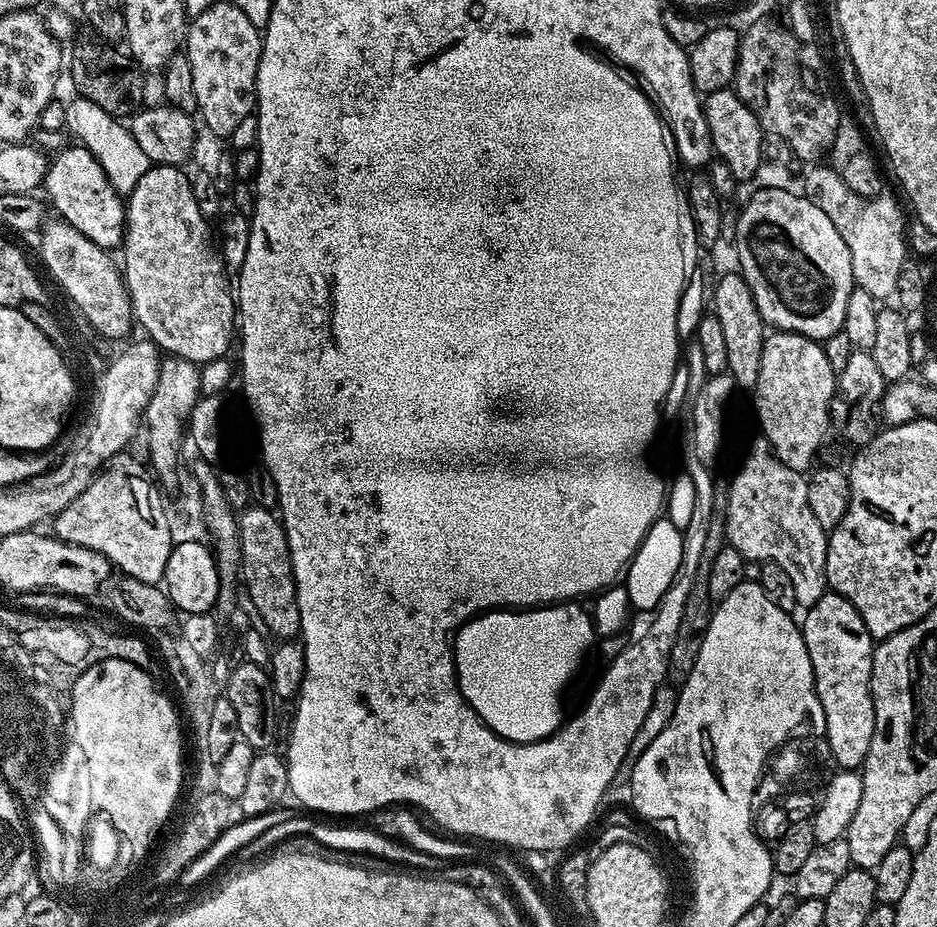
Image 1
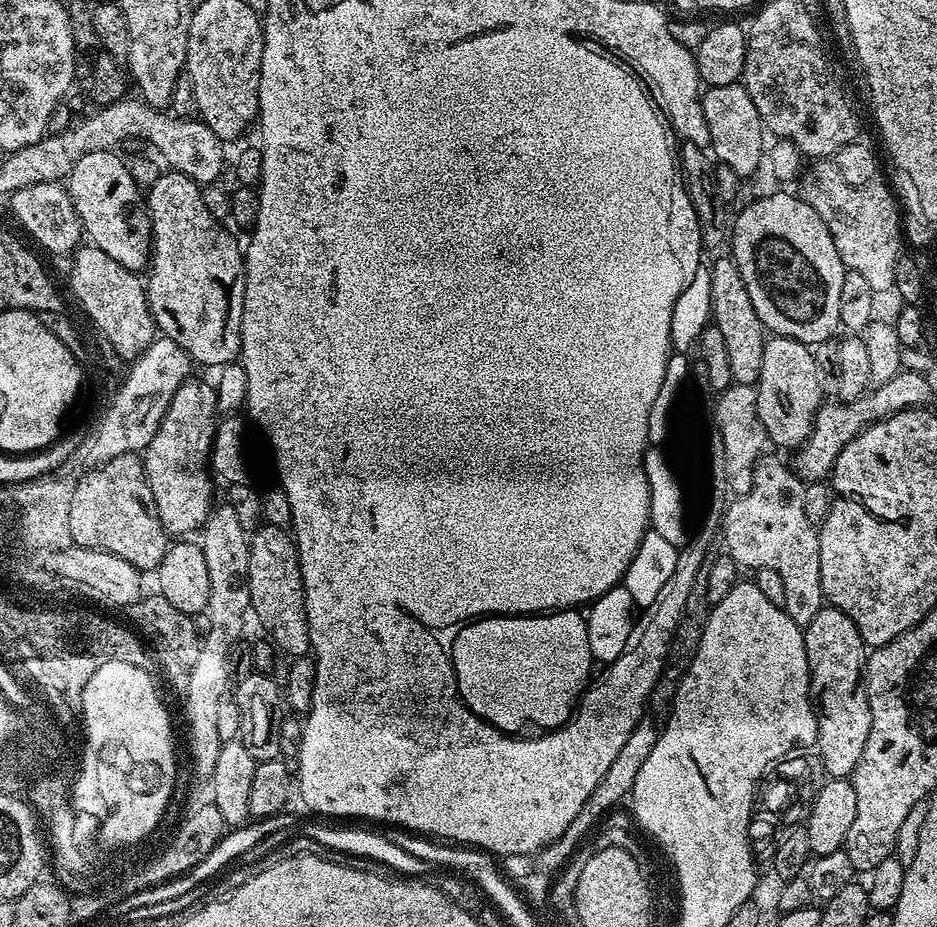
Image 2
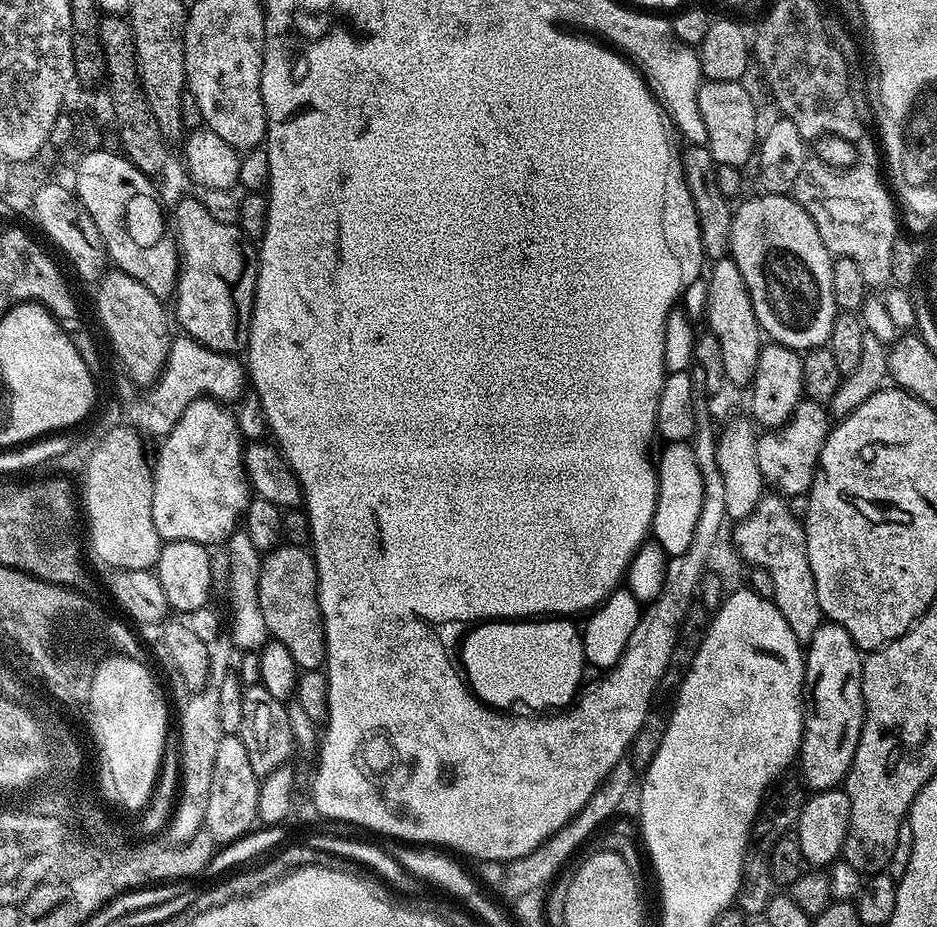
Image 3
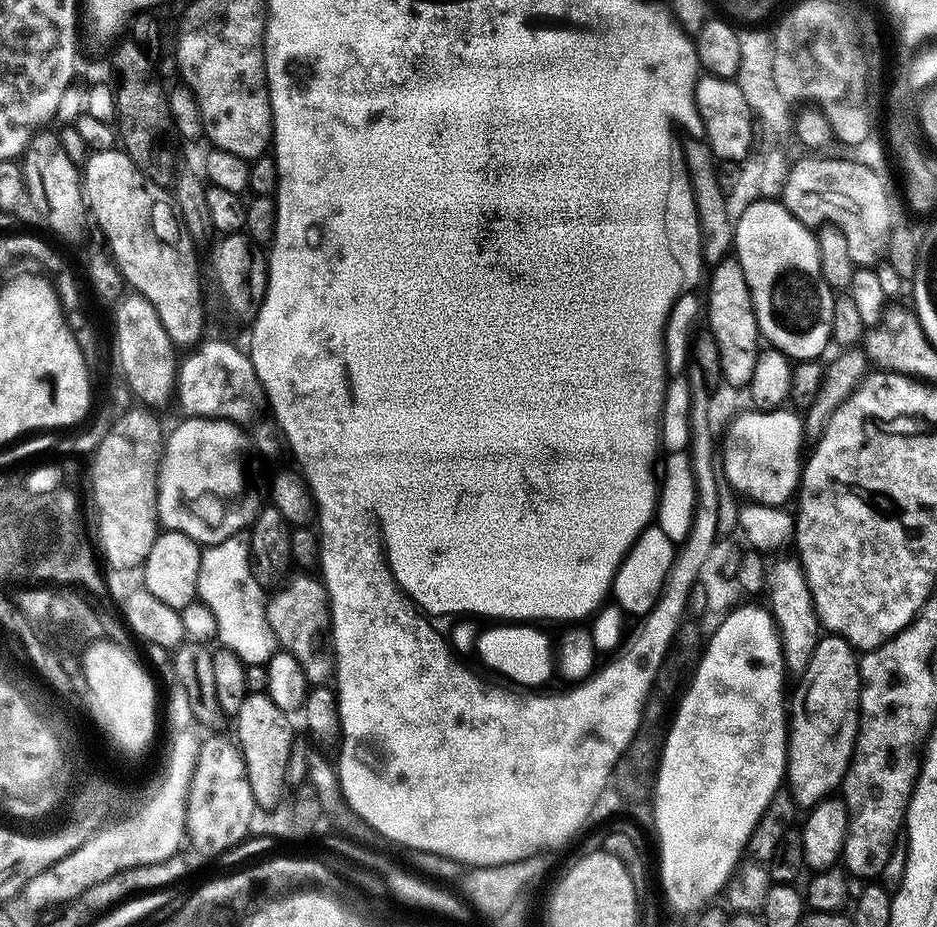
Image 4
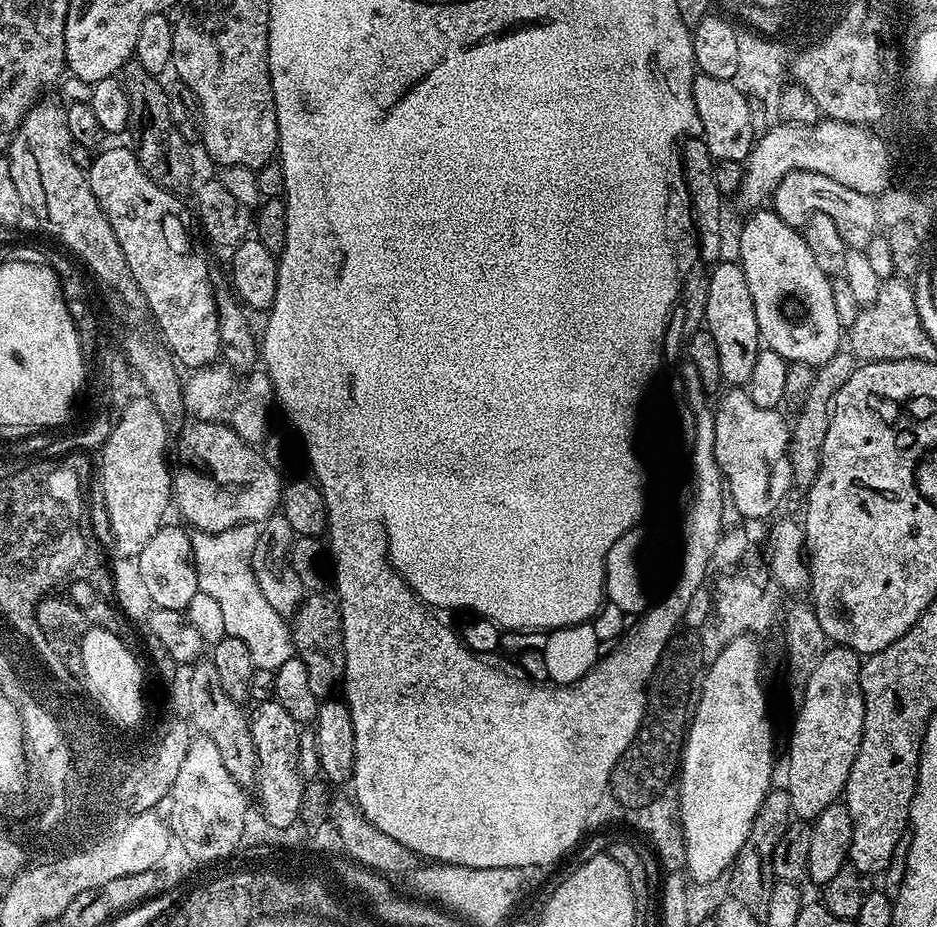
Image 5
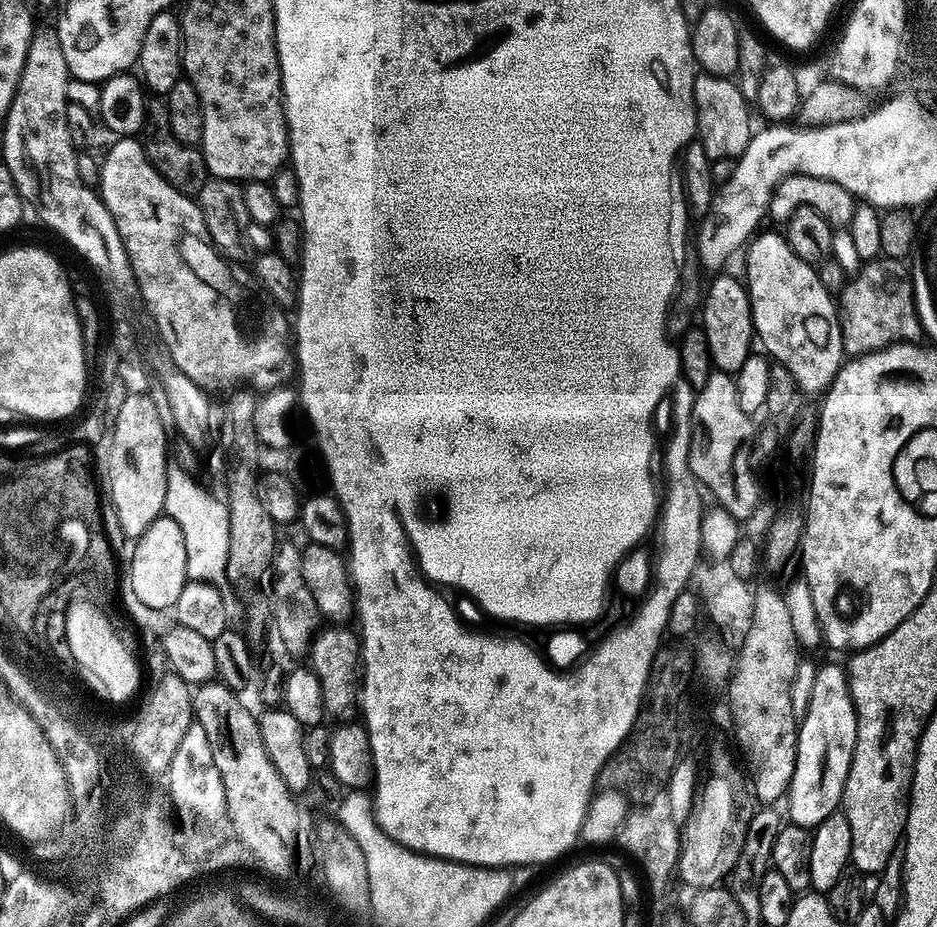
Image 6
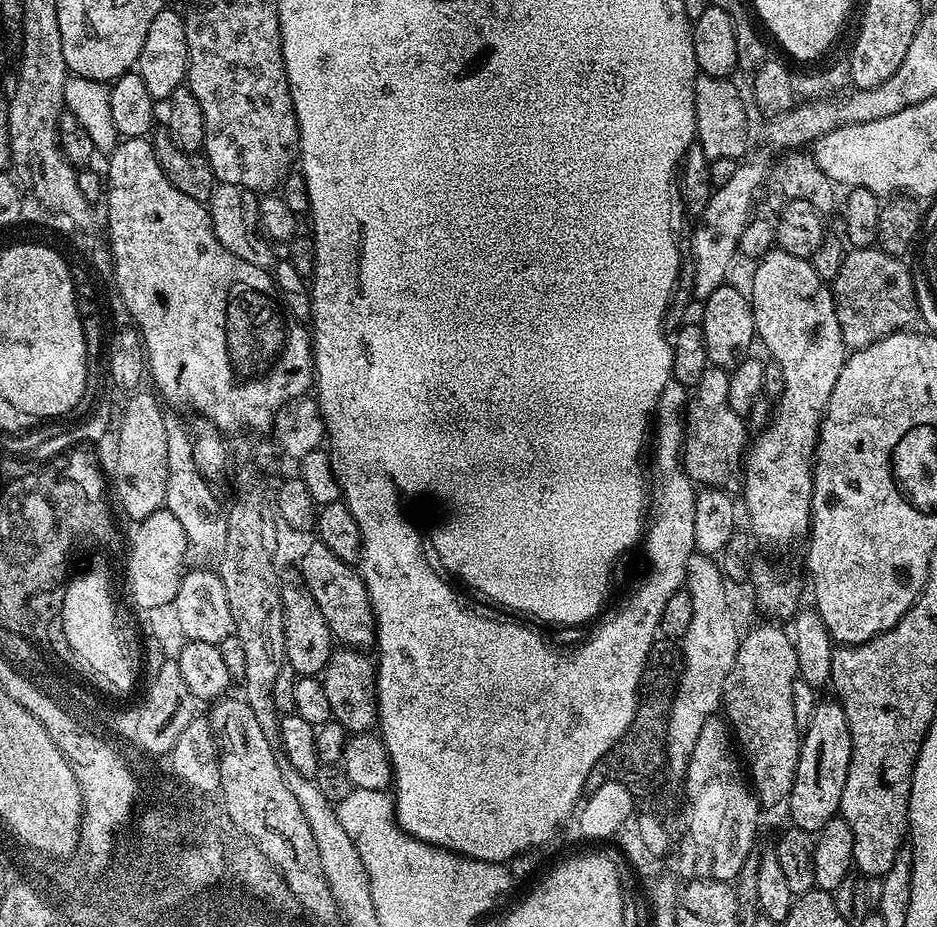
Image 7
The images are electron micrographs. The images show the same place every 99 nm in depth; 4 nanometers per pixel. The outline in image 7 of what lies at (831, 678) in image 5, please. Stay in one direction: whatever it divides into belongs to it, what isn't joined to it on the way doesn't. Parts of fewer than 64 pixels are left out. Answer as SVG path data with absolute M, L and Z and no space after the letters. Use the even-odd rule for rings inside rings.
M839 702L817 703L810 726L800 741L800 757L793 790L786 801L786 809L792 815L791 823L813 834L837 815L842 802L842 790L846 786L846 774L852 764L852 739L848 719Z

